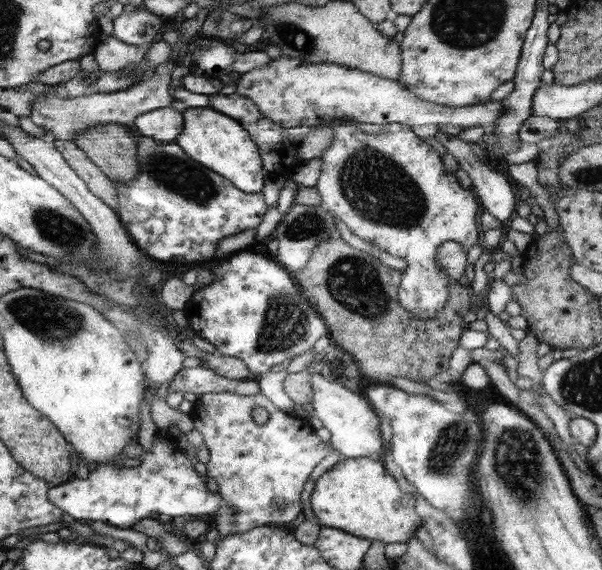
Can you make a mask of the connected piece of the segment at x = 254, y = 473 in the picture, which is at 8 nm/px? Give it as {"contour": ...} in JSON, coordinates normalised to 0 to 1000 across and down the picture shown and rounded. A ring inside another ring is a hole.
{"contour":[[[389,688],[346,689],[327,700],[314,728],[322,739],[322,753],[337,761],[339,779],[346,786],[349,802],[342,832],[359,846],[360,865],[369,870],[372,881],[372,886],[365,886],[359,896],[349,900],[350,923],[365,937],[362,946],[439,921],[475,925],[482,916],[488,916],[502,891],[498,888],[502,853],[508,849],[518,825],[548,791],[545,775],[535,775],[525,765],[512,737],[488,728],[478,730],[468,718],[462,719],[460,711],[434,688],[422,695],[399,695]],[[422,712],[442,716],[449,733],[442,744],[429,747],[422,740],[419,733]]]}

